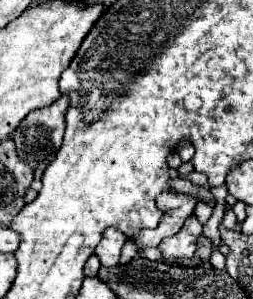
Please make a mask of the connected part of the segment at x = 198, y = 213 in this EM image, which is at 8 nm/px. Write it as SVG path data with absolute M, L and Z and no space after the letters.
M199 200L195 206L194 215L199 219L200 223L204 225L210 218L213 212L213 207L208 206L203 200Z

